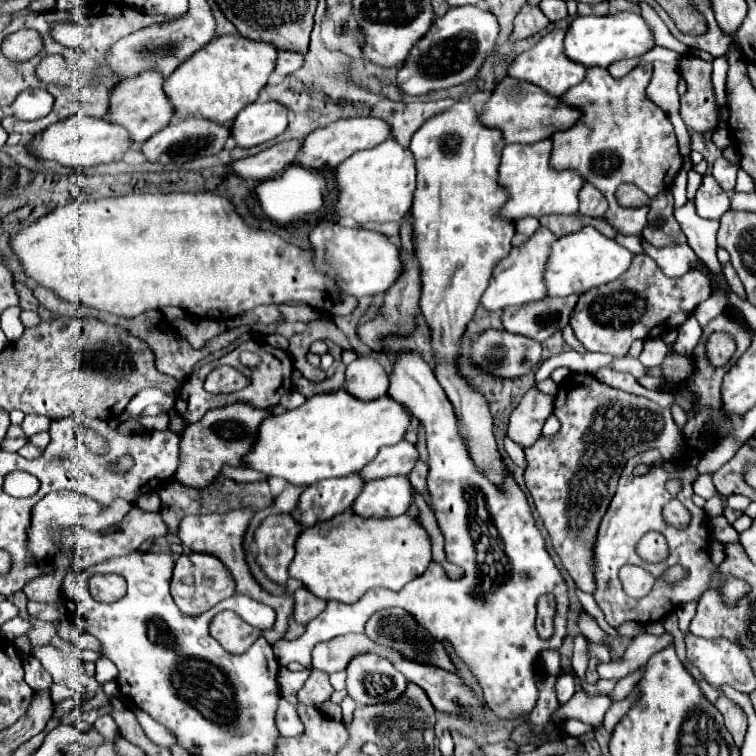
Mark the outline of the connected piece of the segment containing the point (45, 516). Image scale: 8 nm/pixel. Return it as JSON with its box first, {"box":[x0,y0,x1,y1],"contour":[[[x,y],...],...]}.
{"box":[29,491,131,559],"contour":[[[77,491],[49,493],[33,507],[33,517],[31,517],[33,523],[29,529],[29,551],[41,559],[53,559],[57,553],[57,547],[53,547],[53,539],[49,539],[49,531],[53,531],[53,527],[81,525],[81,527],[89,527],[89,531],[105,531],[105,527],[117,525],[127,515],[129,509],[131,509],[131,503],[125,499],[117,499],[115,503],[111,503],[109,509],[103,509],[97,501]]]}

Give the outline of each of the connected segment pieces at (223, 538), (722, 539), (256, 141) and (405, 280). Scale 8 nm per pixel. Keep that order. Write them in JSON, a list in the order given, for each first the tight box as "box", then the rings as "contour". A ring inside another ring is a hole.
[{"box":[179,509,293,643],"contour":[[[241,509],[241,511],[231,511],[231,513],[225,513],[225,515],[189,515],[181,521],[179,525],[179,539],[183,545],[189,545],[191,551],[195,553],[207,553],[207,555],[217,555],[217,559],[221,559],[221,563],[225,563],[225,567],[231,571],[233,579],[235,579],[235,593],[239,595],[247,595],[259,603],[265,603],[269,605],[275,613],[277,613],[277,619],[275,619],[275,625],[273,629],[269,631],[263,631],[265,639],[269,643],[275,643],[277,639],[283,637],[283,633],[287,631],[287,619],[293,611],[293,599],[289,595],[281,595],[281,597],[275,597],[275,595],[269,595],[265,593],[257,581],[251,577],[249,573],[249,567],[245,565],[245,553],[243,553],[243,533],[249,525],[249,519],[253,517],[253,513],[249,509]]]},{"box":[710,515,739,544],"contour":[[[723,515],[711,519],[710,529],[713,537],[722,544],[739,542],[737,531]]]},{"box":[231,101,287,147],"contour":[[[255,101],[235,117],[231,137],[239,147],[255,147],[281,135],[285,127],[287,107],[277,101]]]},{"box":[359,213,421,351],"contour":[[[407,213],[407,217],[401,223],[401,249],[399,249],[399,259],[403,263],[401,267],[401,275],[397,277],[397,281],[393,283],[391,291],[383,295],[383,307],[379,311],[377,317],[373,317],[371,321],[359,325],[359,337],[373,349],[373,351],[383,351],[385,345],[381,343],[381,335],[379,333],[397,333],[401,337],[409,337],[411,333],[415,333],[417,329],[417,315],[419,315],[419,301],[421,301],[421,267],[417,267],[417,255],[413,251],[413,219],[411,213]]]}]

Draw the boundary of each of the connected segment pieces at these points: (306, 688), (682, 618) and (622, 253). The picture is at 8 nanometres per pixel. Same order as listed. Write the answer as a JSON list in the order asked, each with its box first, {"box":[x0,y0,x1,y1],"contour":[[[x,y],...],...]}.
[{"box":[297,669,333,707],"contour":[[[313,669],[311,675],[309,675],[309,679],[306,680],[297,697],[299,697],[299,701],[303,705],[321,707],[321,703],[327,701],[331,697],[331,693],[333,693],[333,687],[329,683],[329,675]]]},{"box":[675,601,697,633],"contour":[[[689,601],[689,603],[685,603],[685,605],[681,605],[681,607],[675,609],[675,613],[679,617],[679,629],[683,633],[689,631],[689,623],[691,623],[691,619],[695,615],[695,609],[697,609],[697,601]]]},{"box":[545,227,633,297],"contour":[[[583,227],[573,235],[561,237],[553,243],[545,265],[547,297],[565,297],[571,293],[585,293],[593,287],[605,285],[623,275],[631,263],[633,253],[621,247],[615,239],[601,235],[595,227]]]}]

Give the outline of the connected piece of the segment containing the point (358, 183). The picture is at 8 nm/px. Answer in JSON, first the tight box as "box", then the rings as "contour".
{"box":[335,141,415,225],"contour":[[[385,141],[373,149],[357,151],[335,167],[335,185],[339,199],[335,203],[337,217],[351,217],[359,225],[377,221],[401,221],[411,209],[415,191],[415,161],[409,149],[403,149],[397,141]]]}

